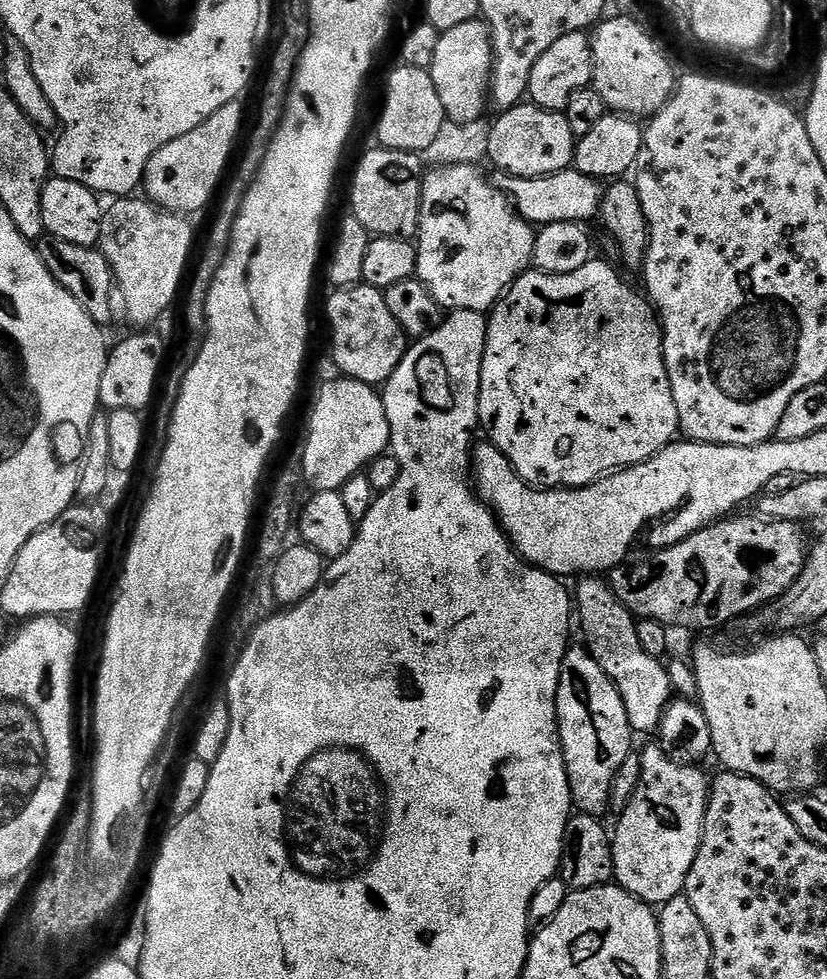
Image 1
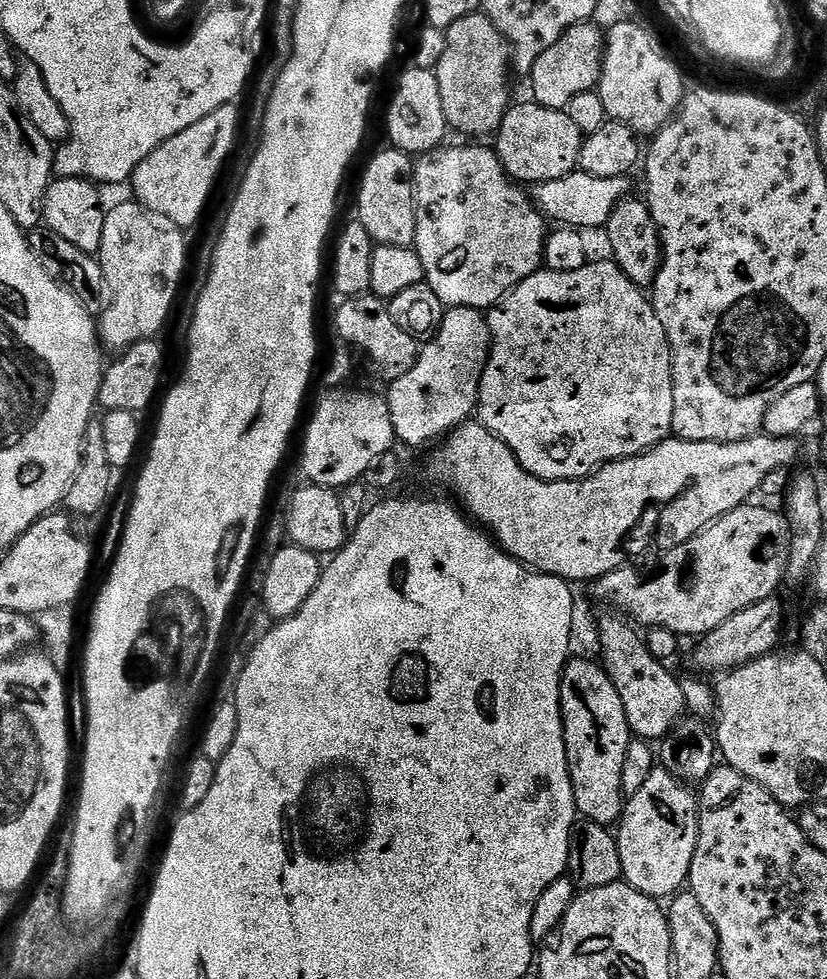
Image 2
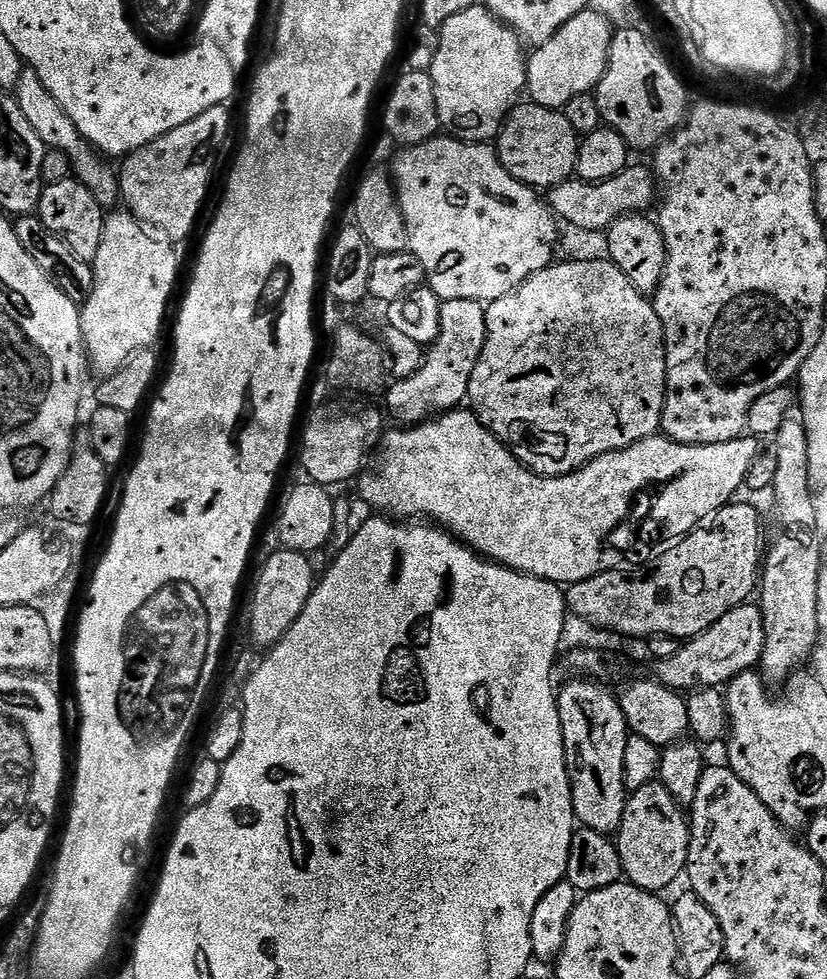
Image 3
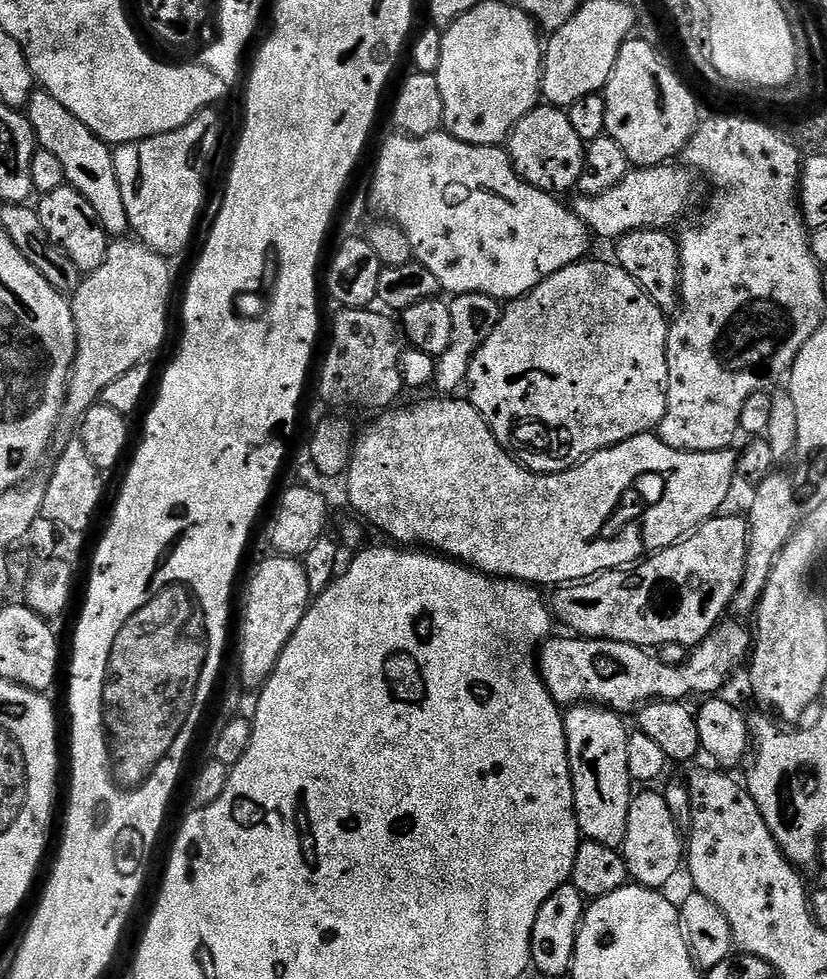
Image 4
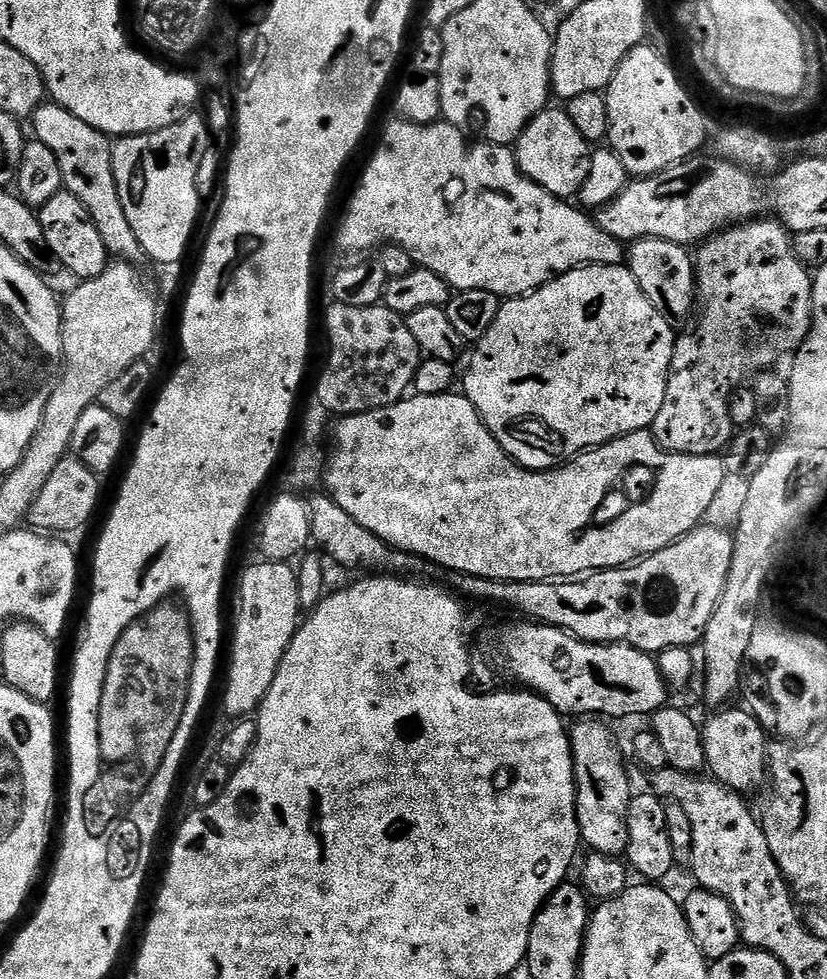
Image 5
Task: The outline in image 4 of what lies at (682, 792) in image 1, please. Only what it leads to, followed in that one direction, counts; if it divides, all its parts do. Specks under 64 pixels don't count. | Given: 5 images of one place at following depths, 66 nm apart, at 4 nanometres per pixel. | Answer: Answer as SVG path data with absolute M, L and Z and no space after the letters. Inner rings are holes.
M640 790L633 795L630 814L626 818L626 838L622 845L622 855L628 867L628 875L635 883L644 888L660 890L665 887L663 884L668 884L675 878L679 868L681 871L682 861L686 856L686 844L678 826L674 826L674 817L666 807L663 795L659 791L652 791L656 790Z

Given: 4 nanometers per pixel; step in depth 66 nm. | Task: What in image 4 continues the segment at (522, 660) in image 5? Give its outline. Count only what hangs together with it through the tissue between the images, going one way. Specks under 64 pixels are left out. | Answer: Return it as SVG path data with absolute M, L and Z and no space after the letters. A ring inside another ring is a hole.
M721 622L703 642L687 653L687 659L678 665L666 665L649 649L639 648L626 642L617 640L589 640L575 634L568 637L553 635L544 641L538 649L538 667L540 676L544 680L546 690L554 698L554 702L561 706L575 706L582 703L595 704L602 708L609 708L611 712L621 714L635 713L646 704L654 700L687 701L693 692L699 698L708 698L716 692L732 676L732 671L740 663L749 659L754 647L754 636L744 624L728 624Z

